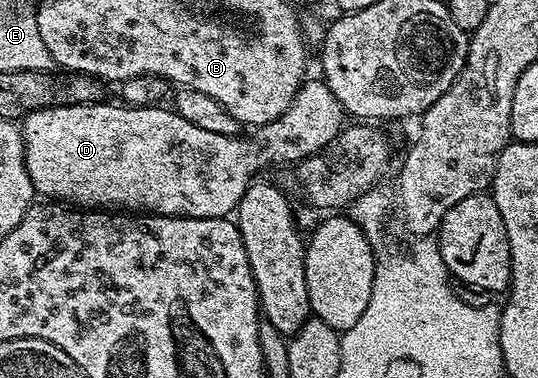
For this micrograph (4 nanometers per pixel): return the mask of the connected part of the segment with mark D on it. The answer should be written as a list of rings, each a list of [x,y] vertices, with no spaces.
[[[307,79],[300,86],[298,93],[295,94],[290,108],[283,113],[282,117],[275,118],[272,122],[259,127],[251,134],[252,142],[245,136],[229,136],[218,132],[206,132],[206,128],[194,128],[194,124],[182,120],[175,109],[168,108],[163,110],[163,105],[155,106],[126,106],[115,104],[111,106],[111,101],[92,102],[88,106],[47,106],[41,110],[31,110],[22,119],[22,129],[24,132],[24,159],[26,160],[26,172],[30,172],[32,186],[37,195],[43,196],[48,200],[59,200],[64,204],[71,204],[76,208],[111,208],[116,212],[147,212],[149,214],[165,214],[167,218],[227,218],[240,205],[242,196],[252,185],[256,174],[260,170],[272,164],[298,164],[302,159],[309,158],[320,150],[324,150],[329,143],[333,142],[337,135],[342,131],[346,115],[341,105],[338,104],[337,97],[330,92],[330,88],[323,82],[323,79]]]

